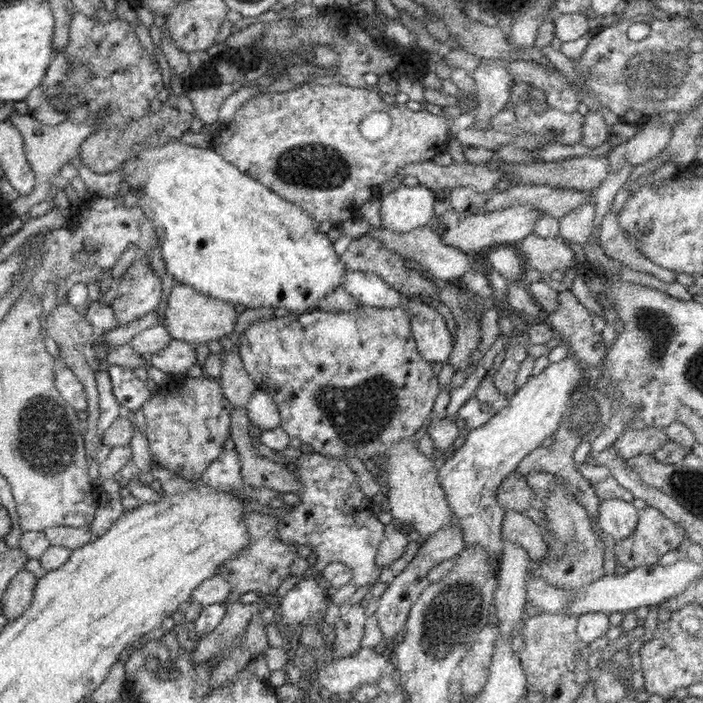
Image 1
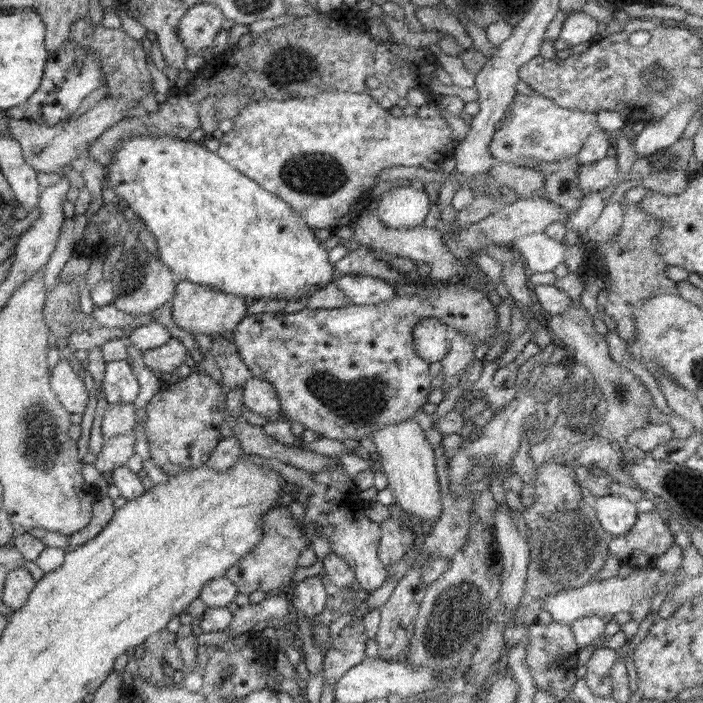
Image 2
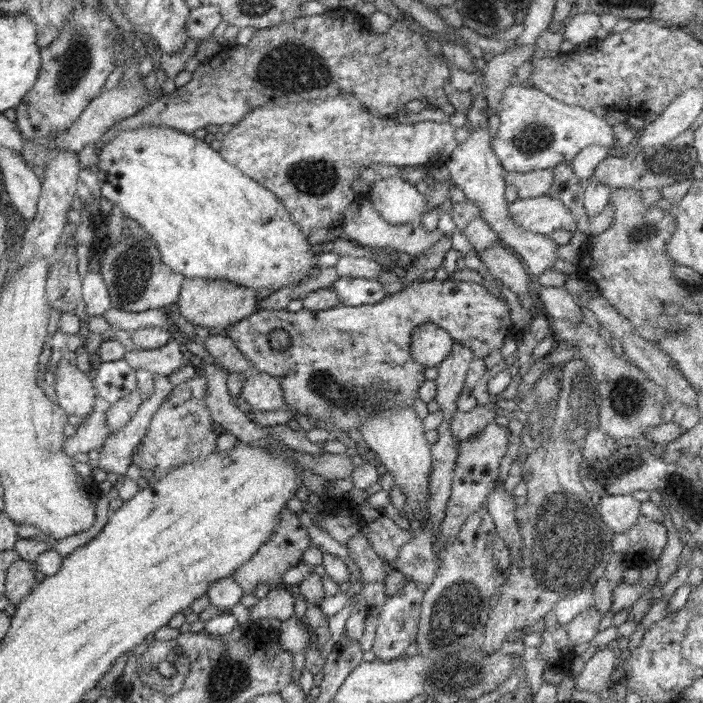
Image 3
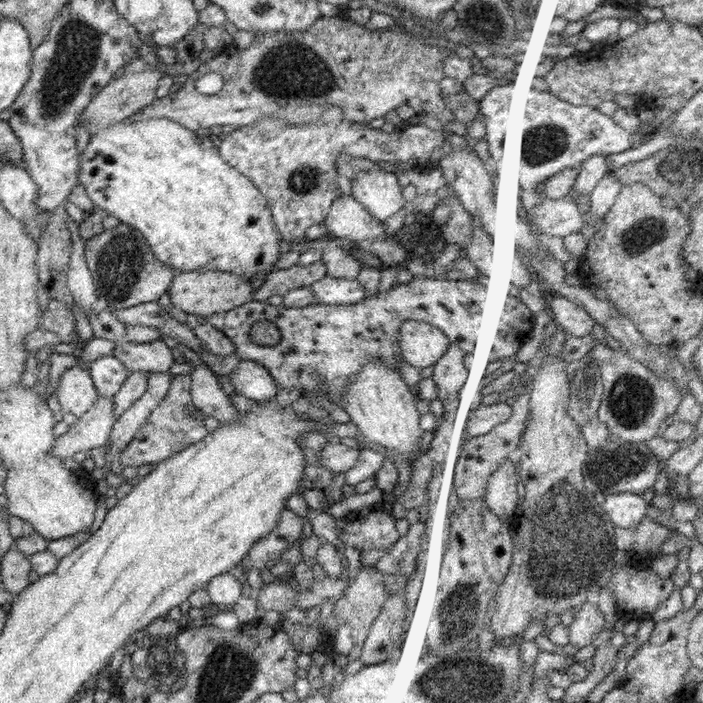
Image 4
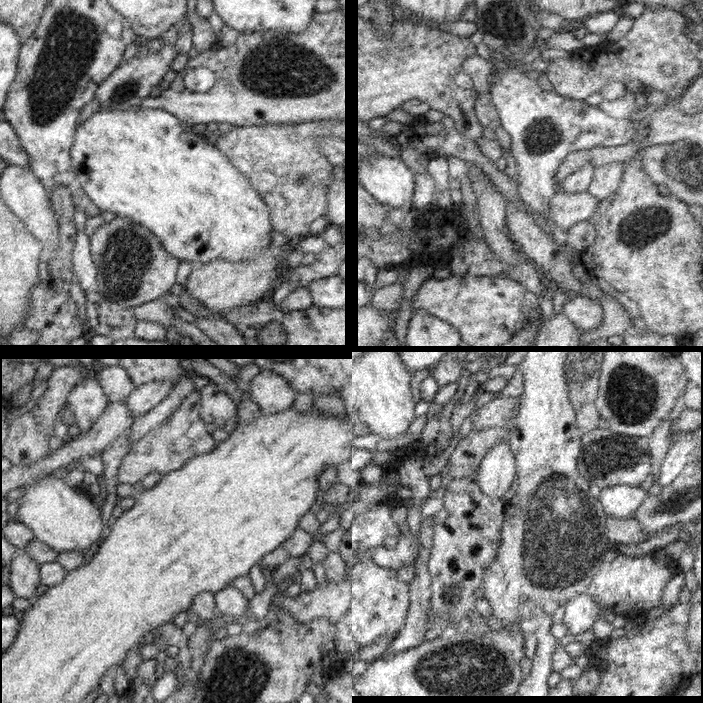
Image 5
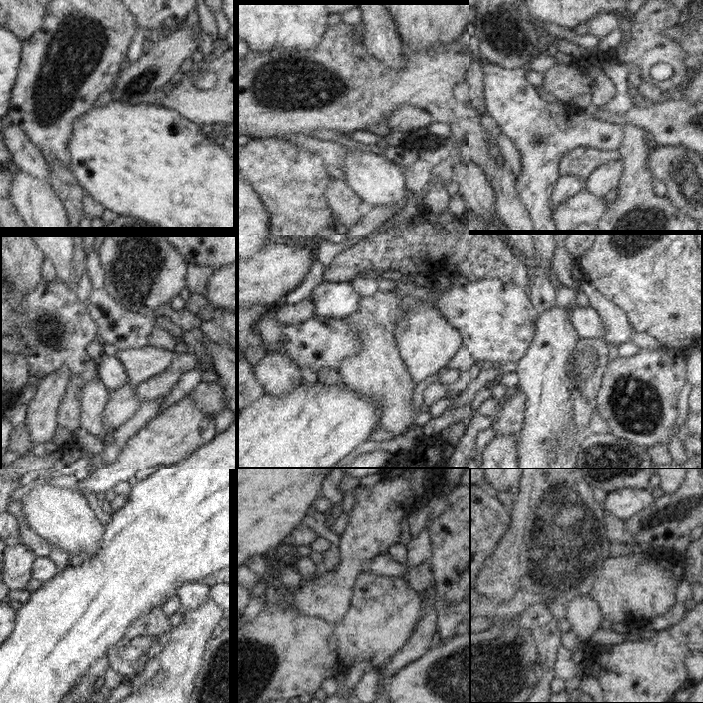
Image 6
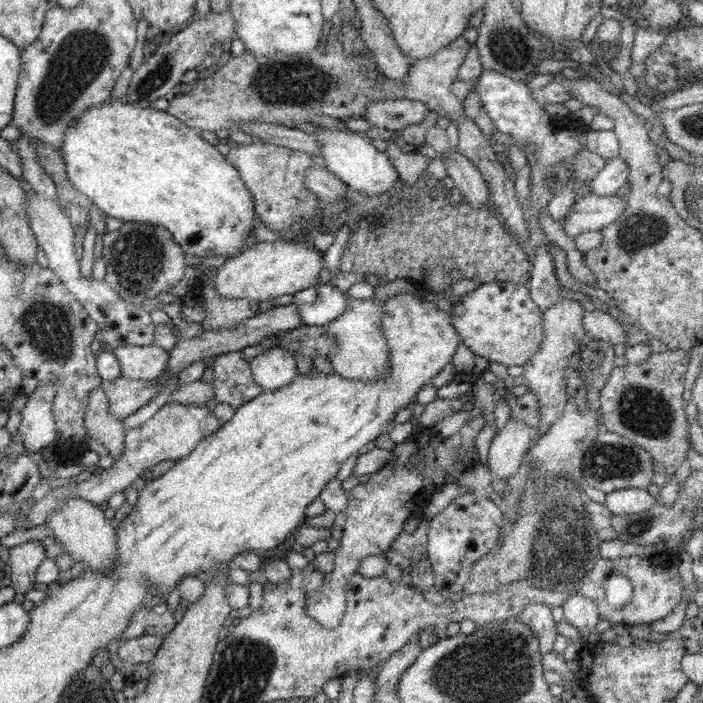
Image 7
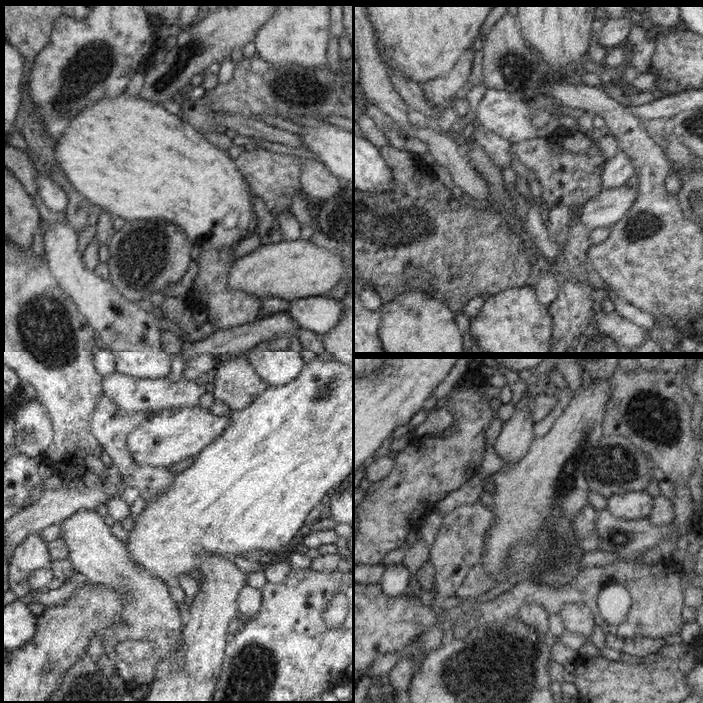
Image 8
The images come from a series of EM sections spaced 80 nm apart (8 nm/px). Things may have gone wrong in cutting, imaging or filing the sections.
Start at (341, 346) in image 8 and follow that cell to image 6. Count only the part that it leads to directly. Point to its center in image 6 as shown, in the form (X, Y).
(378, 372)

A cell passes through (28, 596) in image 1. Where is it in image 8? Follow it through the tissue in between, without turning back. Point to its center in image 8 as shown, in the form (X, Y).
(34, 553)

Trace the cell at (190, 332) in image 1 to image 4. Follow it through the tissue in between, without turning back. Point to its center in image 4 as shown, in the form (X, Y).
(205, 293)

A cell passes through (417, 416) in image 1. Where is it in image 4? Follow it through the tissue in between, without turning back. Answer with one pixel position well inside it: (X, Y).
(323, 344)

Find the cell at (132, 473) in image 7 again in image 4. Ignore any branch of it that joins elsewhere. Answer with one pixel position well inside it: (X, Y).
(172, 427)

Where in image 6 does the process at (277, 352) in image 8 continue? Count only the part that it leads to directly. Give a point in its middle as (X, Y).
(277, 374)

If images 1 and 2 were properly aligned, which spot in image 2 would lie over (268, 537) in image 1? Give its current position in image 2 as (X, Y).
(269, 533)

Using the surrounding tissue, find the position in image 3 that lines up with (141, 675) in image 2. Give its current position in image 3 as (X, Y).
(141, 675)

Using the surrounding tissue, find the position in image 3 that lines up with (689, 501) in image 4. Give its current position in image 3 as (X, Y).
(687, 501)

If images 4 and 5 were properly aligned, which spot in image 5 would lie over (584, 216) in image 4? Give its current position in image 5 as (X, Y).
(584, 206)

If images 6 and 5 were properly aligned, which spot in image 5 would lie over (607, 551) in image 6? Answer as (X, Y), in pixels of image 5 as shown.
(603, 546)

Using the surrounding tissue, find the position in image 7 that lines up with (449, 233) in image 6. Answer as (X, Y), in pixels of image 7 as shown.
(445, 229)

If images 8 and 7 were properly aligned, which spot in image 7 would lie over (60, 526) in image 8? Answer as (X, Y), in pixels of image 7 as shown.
(61, 523)

